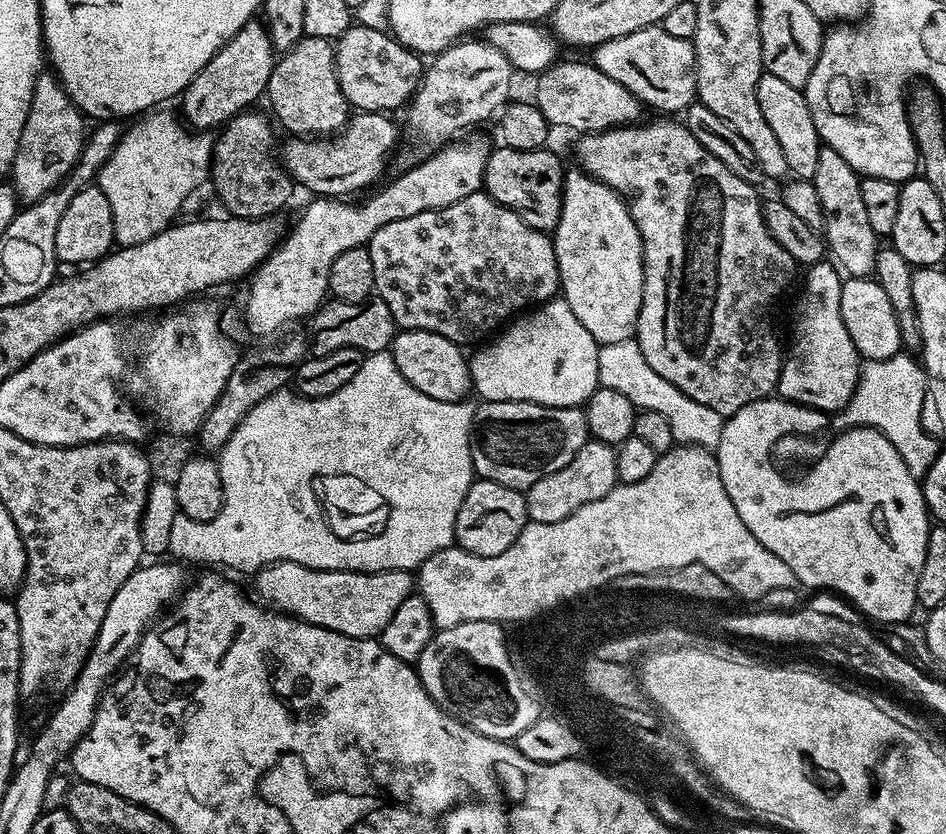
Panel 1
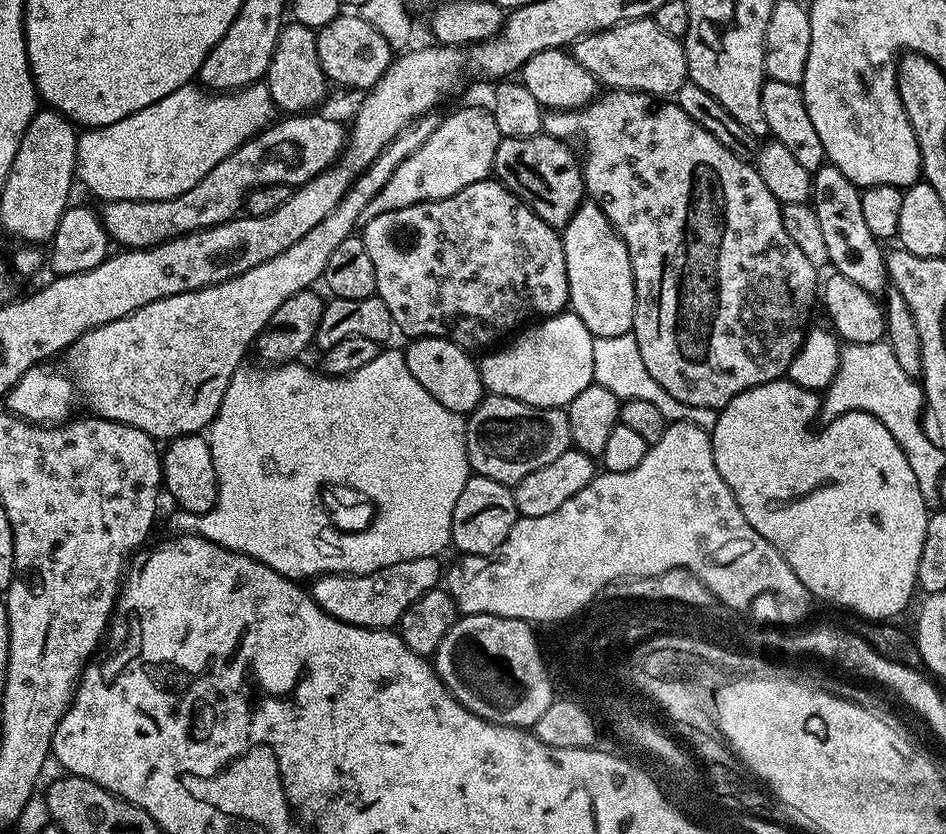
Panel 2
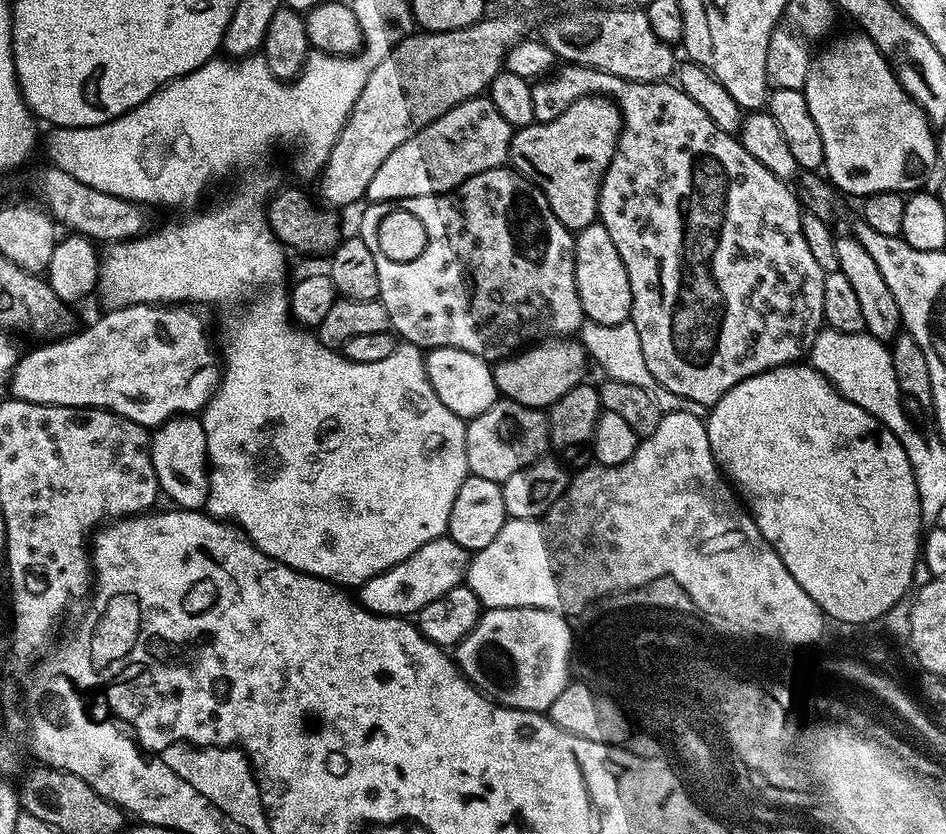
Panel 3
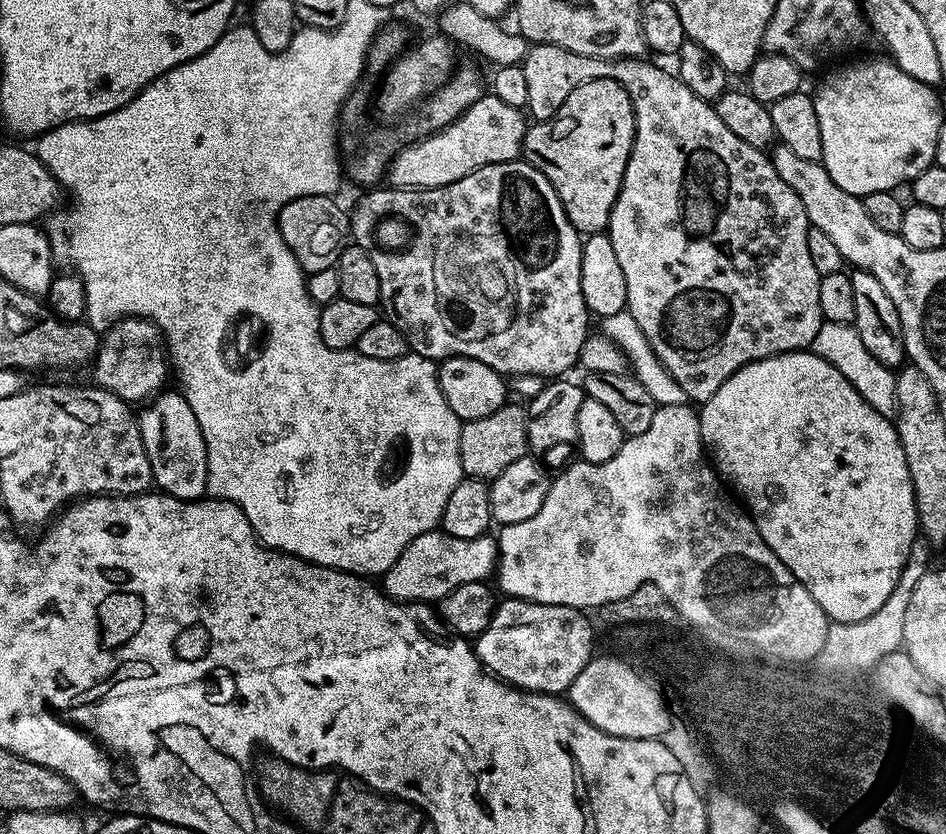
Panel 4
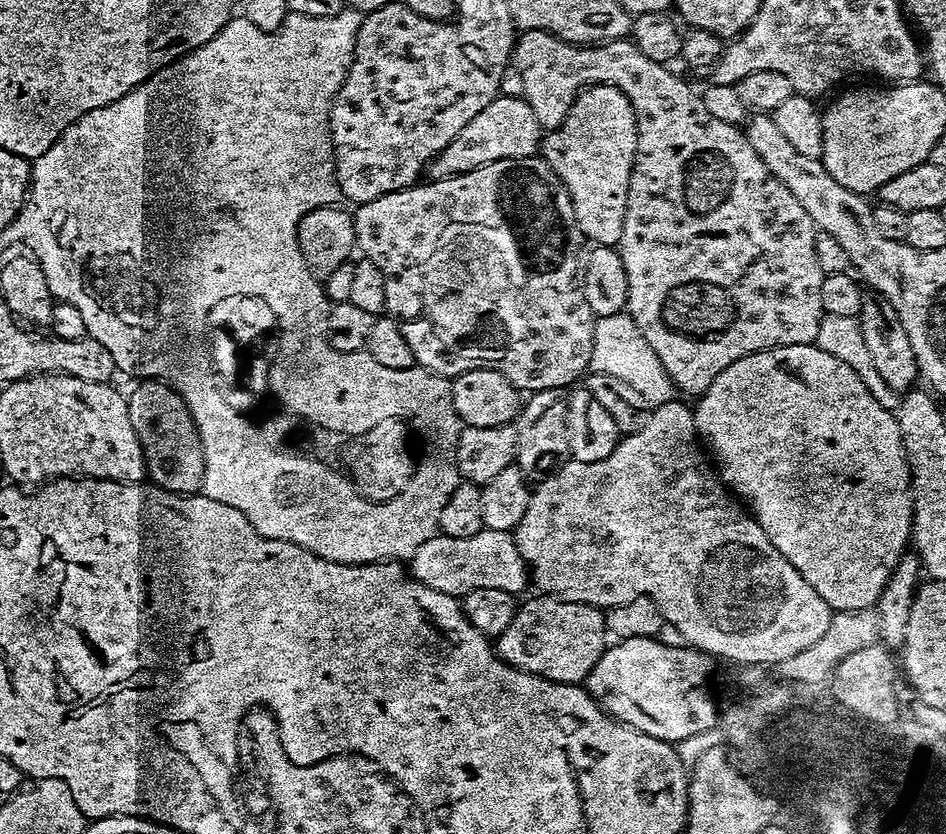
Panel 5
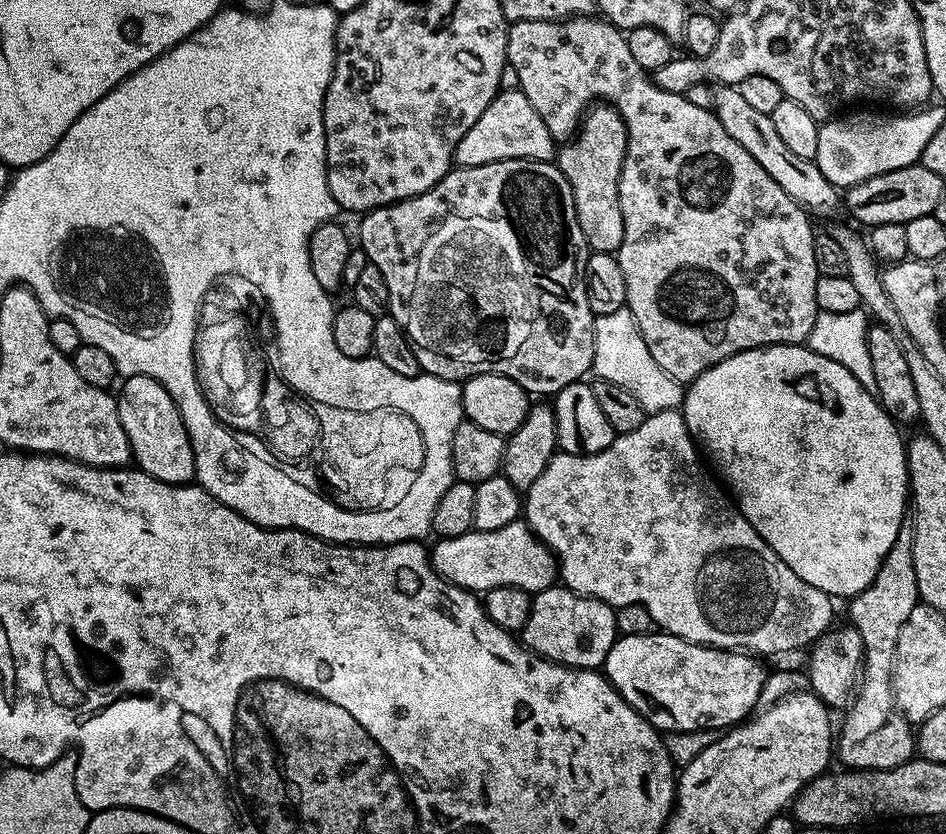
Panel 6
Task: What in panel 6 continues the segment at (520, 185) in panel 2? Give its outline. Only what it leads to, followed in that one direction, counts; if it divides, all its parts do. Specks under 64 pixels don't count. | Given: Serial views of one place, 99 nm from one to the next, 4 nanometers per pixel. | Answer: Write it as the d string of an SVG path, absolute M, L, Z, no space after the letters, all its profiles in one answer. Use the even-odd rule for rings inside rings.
M611 106L593 107L583 117L574 139L559 149L558 167L574 190L578 226L582 226L582 234L586 234L586 242L592 252L615 254L622 246L624 219L618 186L627 149L628 127Z

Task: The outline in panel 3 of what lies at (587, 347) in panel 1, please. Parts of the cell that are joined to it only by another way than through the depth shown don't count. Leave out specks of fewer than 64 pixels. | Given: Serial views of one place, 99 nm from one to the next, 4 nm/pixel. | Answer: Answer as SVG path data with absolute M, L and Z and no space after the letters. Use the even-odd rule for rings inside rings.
M548 338L543 342L536 342L523 350L499 361L493 367L494 382L497 393L501 397L525 404L531 408L547 409L566 390L581 383L584 376L584 360L586 353L579 339L576 338Z

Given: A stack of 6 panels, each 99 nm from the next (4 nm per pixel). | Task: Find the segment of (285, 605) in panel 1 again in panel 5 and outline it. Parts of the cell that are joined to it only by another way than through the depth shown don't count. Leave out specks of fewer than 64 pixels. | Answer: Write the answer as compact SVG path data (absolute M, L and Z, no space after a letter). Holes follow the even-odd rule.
M484 529L471 538L431 536L410 558L410 572L431 589L462 598L470 590L498 589L519 595L530 584L530 570L512 532Z

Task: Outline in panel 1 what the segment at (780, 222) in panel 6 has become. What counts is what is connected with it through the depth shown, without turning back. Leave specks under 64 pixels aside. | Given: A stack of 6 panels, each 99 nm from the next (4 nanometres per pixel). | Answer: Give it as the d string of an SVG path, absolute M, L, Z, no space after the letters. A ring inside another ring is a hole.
M656 118L649 124L637 122L626 124L623 128L608 128L605 132L585 132L579 137L576 144L576 160L583 171L601 180L610 190L614 190L623 198L624 204L630 210L634 218L634 226L638 226L638 234L644 243L644 293L642 294L642 310L638 314L636 323L635 340L650 366L656 373L662 374L666 382L674 382L682 394L694 398L694 402L702 402L702 406L710 406L710 410L718 410L722 417L733 416L742 406L750 406L750 402L758 402L776 392L776 384L780 380L780 368L784 364L782 355L782 344L772 329L772 324L764 320L772 303L783 294L792 280L792 275L798 271L798 265L782 246L770 234L770 230L764 224L764 209L762 207L762 196L756 193L751 179L734 174L713 154L694 134L690 134L688 125L676 118Z

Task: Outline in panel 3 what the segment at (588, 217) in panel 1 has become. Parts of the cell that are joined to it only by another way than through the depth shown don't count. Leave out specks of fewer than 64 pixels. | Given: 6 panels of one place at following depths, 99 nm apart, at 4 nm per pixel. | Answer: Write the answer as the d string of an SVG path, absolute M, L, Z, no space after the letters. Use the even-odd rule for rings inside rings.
M599 222L575 233L576 242L576 289L582 302L585 317L606 326L627 321L632 315L630 278L626 278L626 266L614 247L606 226Z

